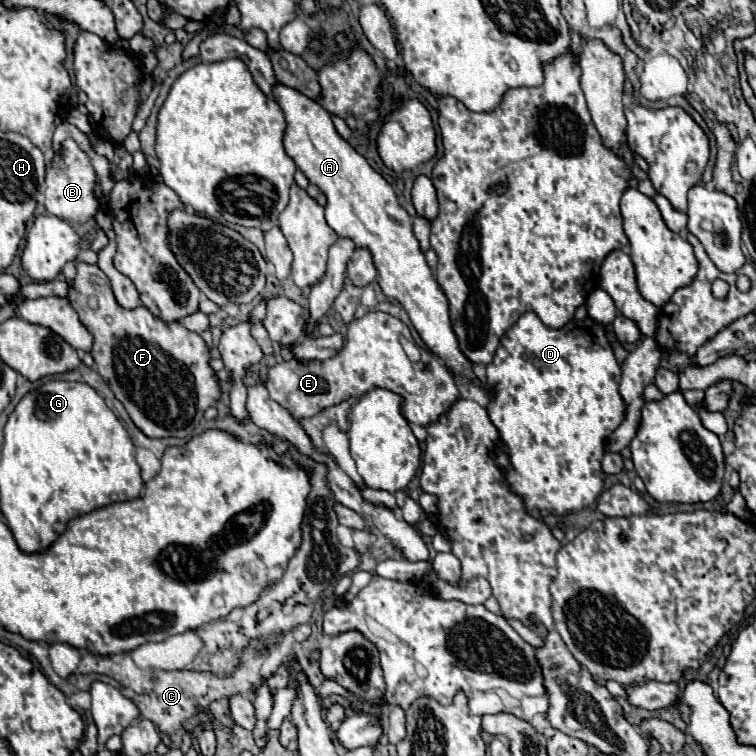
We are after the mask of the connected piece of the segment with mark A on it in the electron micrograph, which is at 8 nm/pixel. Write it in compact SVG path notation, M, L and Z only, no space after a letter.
M280 83L274 87L274 97L282 107L288 123L284 137L286 153L308 177L308 181L326 195L328 225L340 237L352 239L358 249L368 249L372 253L382 293L400 301L430 351L436 357L444 359L446 367L454 369L456 373L464 373L476 385L482 385L472 373L472 363L458 349L458 341L448 317L448 299L434 281L432 269L428 267L424 253L420 251L418 241L412 233L410 215L400 207L394 189L336 131L332 115L320 103Z

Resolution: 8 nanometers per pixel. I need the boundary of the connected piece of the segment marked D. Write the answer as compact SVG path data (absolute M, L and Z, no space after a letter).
M524 313L518 323L514 327L510 327L498 349L496 349L496 355L492 359L492 363L486 367L486 383L484 383L484 389L486 389L486 395L488 395L488 415L490 415L490 421L494 423L494 427L498 429L498 441L500 441L500 447L506 447L506 453L508 453L508 461L510 465L508 467L500 467L510 489L522 497L524 501L524 509L528 515L536 517L536 519L544 519L548 515L558 515L558 517L564 517L568 513L574 513L576 507L586 509L590 507L592 503L596 503L596 497L602 493L604 489L604 471L600 467L600 461L604 457L604 441L620 427L620 423L624 421L624 399L620 397L620 363L616 361L614 353L612 353L612 347L608 343L608 337L606 337L606 327L594 323L590 317L586 317L584 321L576 321L572 319L566 327L562 329L550 329L546 327L538 315L534 313Z

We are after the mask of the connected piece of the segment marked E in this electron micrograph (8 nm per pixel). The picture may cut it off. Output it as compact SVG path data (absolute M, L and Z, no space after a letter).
M370 311L368 315L348 323L344 347L330 359L288 359L274 363L268 369L266 389L278 405L282 405L294 419L300 421L304 417L314 417L350 397L360 399L374 387L382 387L402 397L402 415L408 421L426 427L438 421L438 417L458 399L458 389L450 371L430 351L422 349L422 359L418 363L410 361L398 343L398 335L412 337L406 323L382 311Z

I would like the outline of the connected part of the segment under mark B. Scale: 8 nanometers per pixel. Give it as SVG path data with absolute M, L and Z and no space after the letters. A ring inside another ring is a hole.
M64 141L62 149L56 155L56 161L50 163L46 173L46 209L48 213L62 217L72 223L84 223L90 217L96 215L100 203L94 199L94 185L96 185L96 173L86 157L86 153L74 143Z

